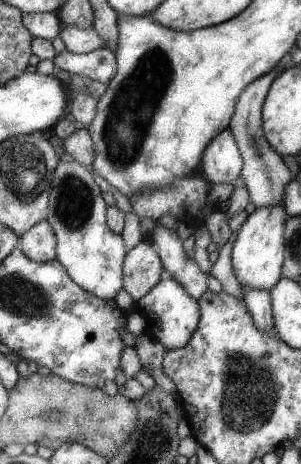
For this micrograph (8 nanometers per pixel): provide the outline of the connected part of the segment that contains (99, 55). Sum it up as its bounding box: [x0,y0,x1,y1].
[52,47,116,84]

